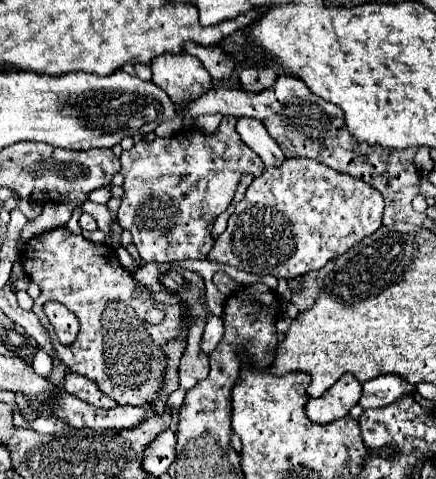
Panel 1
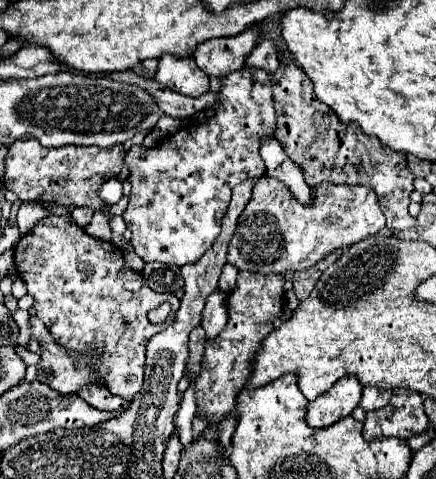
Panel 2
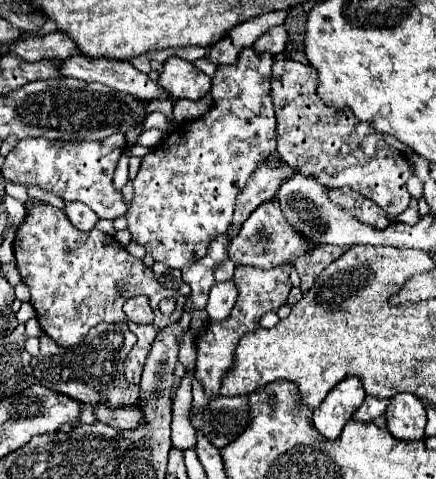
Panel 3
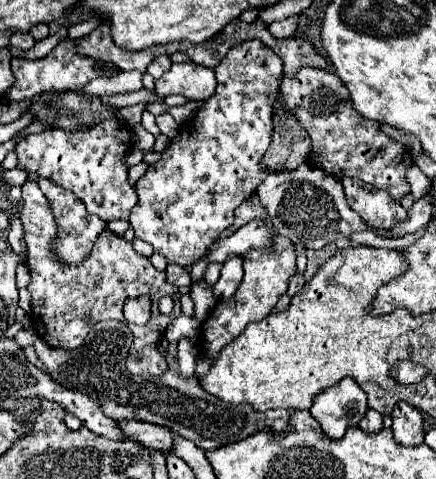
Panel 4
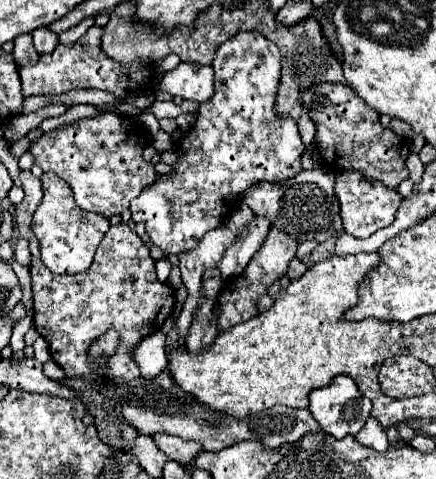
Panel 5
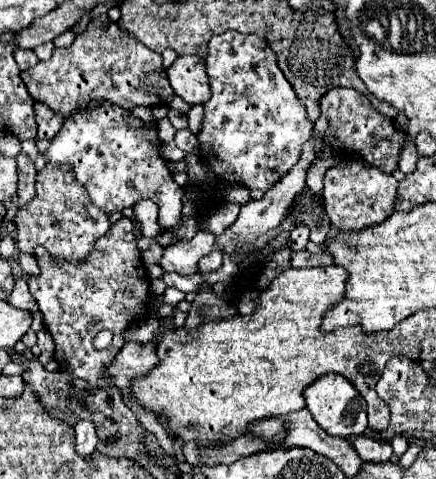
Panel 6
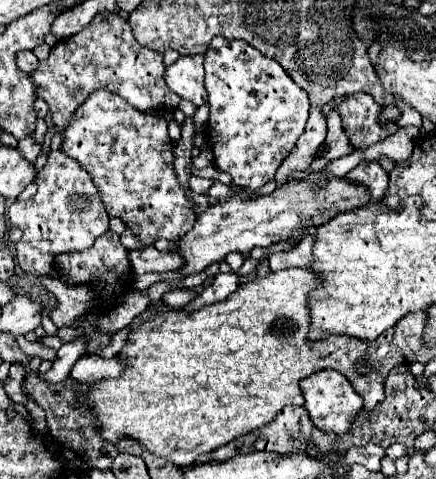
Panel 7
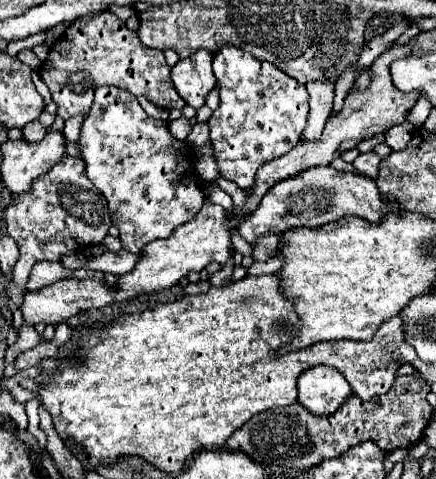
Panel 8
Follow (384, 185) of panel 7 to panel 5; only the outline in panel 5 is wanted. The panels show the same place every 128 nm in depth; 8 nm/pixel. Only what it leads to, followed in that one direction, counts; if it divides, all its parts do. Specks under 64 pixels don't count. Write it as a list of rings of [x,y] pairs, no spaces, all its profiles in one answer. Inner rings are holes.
[[[336,172],[336,198],[340,202],[340,216],[344,230],[356,238],[368,238],[376,230],[392,224],[396,210],[402,204],[402,198],[396,188],[388,188],[384,184],[372,182],[360,172]]]

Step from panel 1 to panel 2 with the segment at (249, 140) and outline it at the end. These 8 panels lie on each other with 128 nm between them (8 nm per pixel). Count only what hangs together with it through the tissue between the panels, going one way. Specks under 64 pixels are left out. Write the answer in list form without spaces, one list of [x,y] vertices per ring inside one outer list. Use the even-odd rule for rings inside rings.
[[[262,138],[260,154],[262,154],[262,160],[266,162],[268,176],[284,182],[292,192],[292,196],[296,196],[296,200],[300,200],[302,204],[312,204],[312,188],[304,182],[300,166],[284,154],[278,140]]]

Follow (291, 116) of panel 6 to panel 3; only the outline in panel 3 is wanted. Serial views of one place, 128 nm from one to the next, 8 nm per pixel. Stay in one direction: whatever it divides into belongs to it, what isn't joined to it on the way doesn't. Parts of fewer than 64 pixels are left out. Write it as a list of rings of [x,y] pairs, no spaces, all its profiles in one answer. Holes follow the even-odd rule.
[[[244,48],[244,52],[240,52],[238,64],[230,64],[230,66],[224,66],[224,68],[218,68],[216,70],[216,74],[212,78],[212,90],[210,90],[210,96],[214,100],[214,106],[210,108],[210,112],[206,112],[198,120],[186,122],[182,126],[176,126],[164,138],[164,142],[158,148],[154,148],[148,156],[142,158],[142,166],[138,170],[138,176],[134,178],[134,200],[130,202],[130,208],[126,212],[126,220],[128,220],[128,230],[132,234],[132,240],[136,244],[142,244],[146,248],[146,254],[154,256],[156,262],[162,262],[162,264],[166,264],[170,268],[182,268],[186,264],[192,264],[192,262],[204,258],[206,256],[206,250],[208,250],[208,244],[218,234],[224,234],[228,230],[228,226],[232,222],[232,212],[234,212],[234,206],[236,206],[236,196],[246,186],[246,180],[250,178],[250,174],[256,170],[258,164],[262,164],[262,160],[266,160],[270,154],[276,152],[276,118],[274,118],[274,108],[272,108],[272,98],[270,98],[272,64],[274,64],[274,56],[268,56],[268,52],[256,56],[256,50],[254,48]]]

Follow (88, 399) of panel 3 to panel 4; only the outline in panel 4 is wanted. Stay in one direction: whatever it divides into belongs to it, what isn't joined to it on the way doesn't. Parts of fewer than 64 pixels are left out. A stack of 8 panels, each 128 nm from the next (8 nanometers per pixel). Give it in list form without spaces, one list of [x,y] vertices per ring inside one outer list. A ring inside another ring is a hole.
[[[108,320],[98,322],[90,330],[86,342],[72,350],[56,350],[50,348],[44,340],[36,340],[34,348],[38,358],[48,366],[48,374],[64,384],[64,388],[80,390],[100,402],[106,416],[114,420],[140,420],[164,426],[174,434],[192,440],[202,450],[216,450],[220,446],[240,442],[260,430],[272,434],[288,432],[288,422],[292,412],[286,408],[256,412],[248,404],[228,404],[218,400],[200,388],[196,378],[184,380],[176,370],[168,368],[160,376],[152,378],[136,378],[126,374],[126,346],[132,346],[132,332],[128,324]]]

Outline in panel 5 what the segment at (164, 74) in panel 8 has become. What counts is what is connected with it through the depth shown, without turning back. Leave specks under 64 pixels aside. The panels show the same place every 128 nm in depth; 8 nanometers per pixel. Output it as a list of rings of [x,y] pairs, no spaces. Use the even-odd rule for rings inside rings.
[[[92,26],[76,44],[72,44],[72,46],[58,44],[52,54],[40,56],[36,66],[20,68],[22,94],[28,98],[28,96],[36,96],[36,94],[64,94],[64,92],[70,92],[76,88],[106,90],[120,100],[130,98],[130,96],[140,96],[140,94],[152,94],[158,84],[158,72],[156,72],[154,62],[140,60],[136,64],[120,64],[120,62],[112,60],[100,48],[102,32],[104,32],[104,28]]]

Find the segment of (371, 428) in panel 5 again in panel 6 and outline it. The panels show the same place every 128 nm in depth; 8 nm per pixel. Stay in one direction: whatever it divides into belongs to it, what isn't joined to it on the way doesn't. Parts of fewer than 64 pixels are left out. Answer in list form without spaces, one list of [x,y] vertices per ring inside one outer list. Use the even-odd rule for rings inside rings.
[[[358,436],[354,440],[354,450],[356,454],[364,460],[364,462],[388,462],[392,456],[392,446],[384,444],[378,438],[366,438],[366,436]]]

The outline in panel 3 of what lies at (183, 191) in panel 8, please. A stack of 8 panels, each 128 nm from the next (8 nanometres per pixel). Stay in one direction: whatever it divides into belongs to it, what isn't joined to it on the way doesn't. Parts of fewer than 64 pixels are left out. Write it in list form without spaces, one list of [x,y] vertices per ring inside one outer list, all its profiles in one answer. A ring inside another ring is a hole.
[[[110,136],[102,142],[62,142],[44,138],[24,138],[6,156],[2,166],[4,178],[20,182],[24,186],[40,186],[46,192],[60,196],[62,200],[78,200],[90,206],[98,218],[114,220],[128,212],[122,192],[112,186],[116,164],[126,150],[124,136]]]

